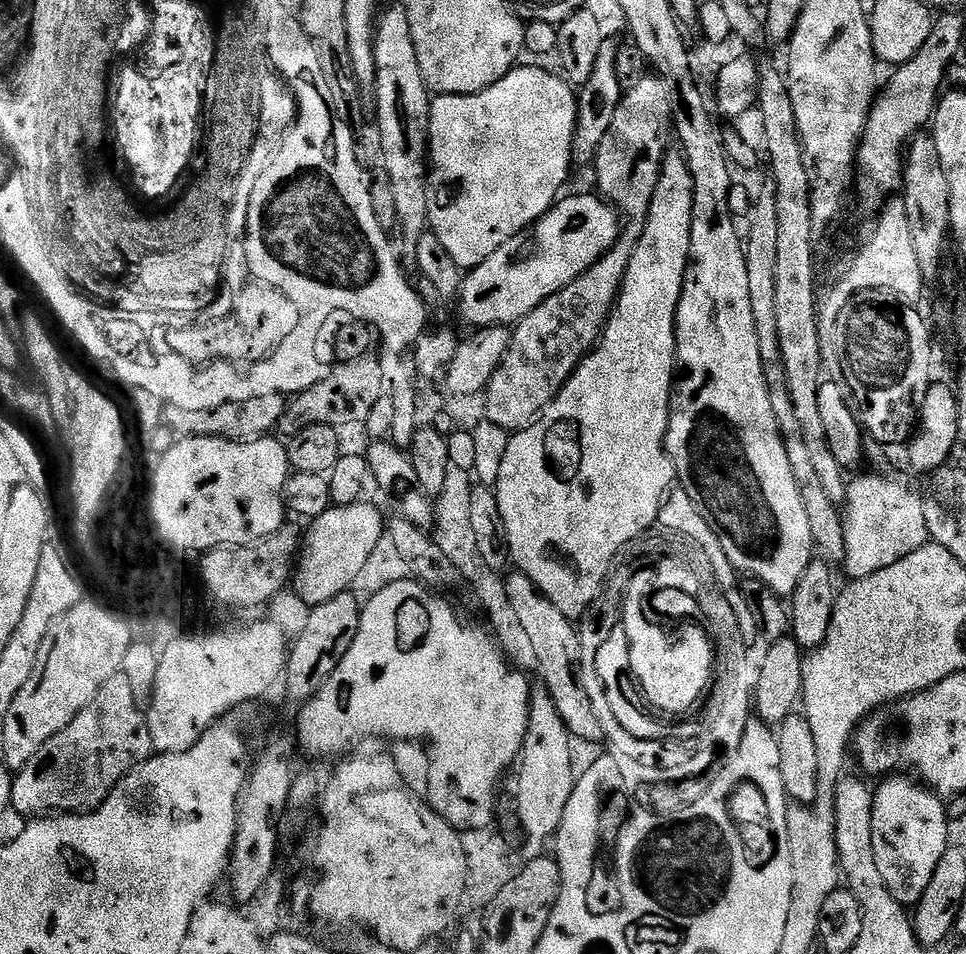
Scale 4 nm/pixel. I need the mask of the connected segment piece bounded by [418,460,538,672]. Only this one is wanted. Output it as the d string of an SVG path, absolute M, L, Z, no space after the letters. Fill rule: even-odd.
M452 460L447 462L444 468L444 480L436 492L430 494L428 488L418 488L424 496L430 498L435 506L436 521L433 540L442 554L459 570L461 579L472 586L472 590L490 618L490 628L499 641L504 655L509 661L523 672L538 670L534 646L531 639L523 629L518 614L510 606L510 600L506 597L505 579L494 570L486 566L478 549L478 543L470 518L470 483L465 474L458 468L458 464Z

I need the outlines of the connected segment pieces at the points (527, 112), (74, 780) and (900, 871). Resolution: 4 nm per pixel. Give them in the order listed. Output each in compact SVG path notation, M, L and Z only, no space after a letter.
M517 66L486 90L469 96L437 95L431 101L428 138L434 198L429 202L428 222L435 243L446 246L446 254L461 270L486 262L494 250L531 228L565 191L568 171L574 168L578 96L567 79L557 76L544 68Z
M117 674L104 683L102 690L98 690L98 694L94 694L94 698L78 713L74 718L74 722L70 722L70 726L66 726L66 730L54 734L54 738L50 738L50 742L46 742L46 746L42 746L40 753L32 758L25 768L21 768L15 773L12 782L11 811L13 813L21 812L22 815L28 816L27 818L39 818L49 814L67 814L69 812L91 812L104 804L108 795L120 787L120 782L125 780L139 764L144 764L153 755L154 749L152 747L152 739L150 738L150 730L148 729L148 721L145 713L140 712L137 703L134 702L134 693L130 688L130 679L123 674Z
M892 774L881 779L877 784L880 785L875 785L872 793L874 862L878 862L878 874L882 874L882 882L889 894L901 906L914 906L922 898L926 886L930 886L930 878L934 878L934 870L938 870L938 862L942 862L942 858L948 853L950 847L948 809L945 801L931 788L907 775Z

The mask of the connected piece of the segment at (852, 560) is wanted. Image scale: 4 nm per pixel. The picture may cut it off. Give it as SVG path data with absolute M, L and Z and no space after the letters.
M864 474L847 483L841 520L846 545L842 567L849 579L869 577L929 543L931 536L926 526L924 497L904 479L888 474Z

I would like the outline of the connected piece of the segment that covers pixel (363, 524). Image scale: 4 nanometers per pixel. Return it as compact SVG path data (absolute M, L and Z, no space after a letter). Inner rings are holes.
M360 500L355 504L330 506L311 521L311 530L305 531L292 575L292 590L309 608L321 605L338 594L349 591L357 583L370 555L386 533L386 519L384 520L381 512L374 505L364 503L365 501Z

